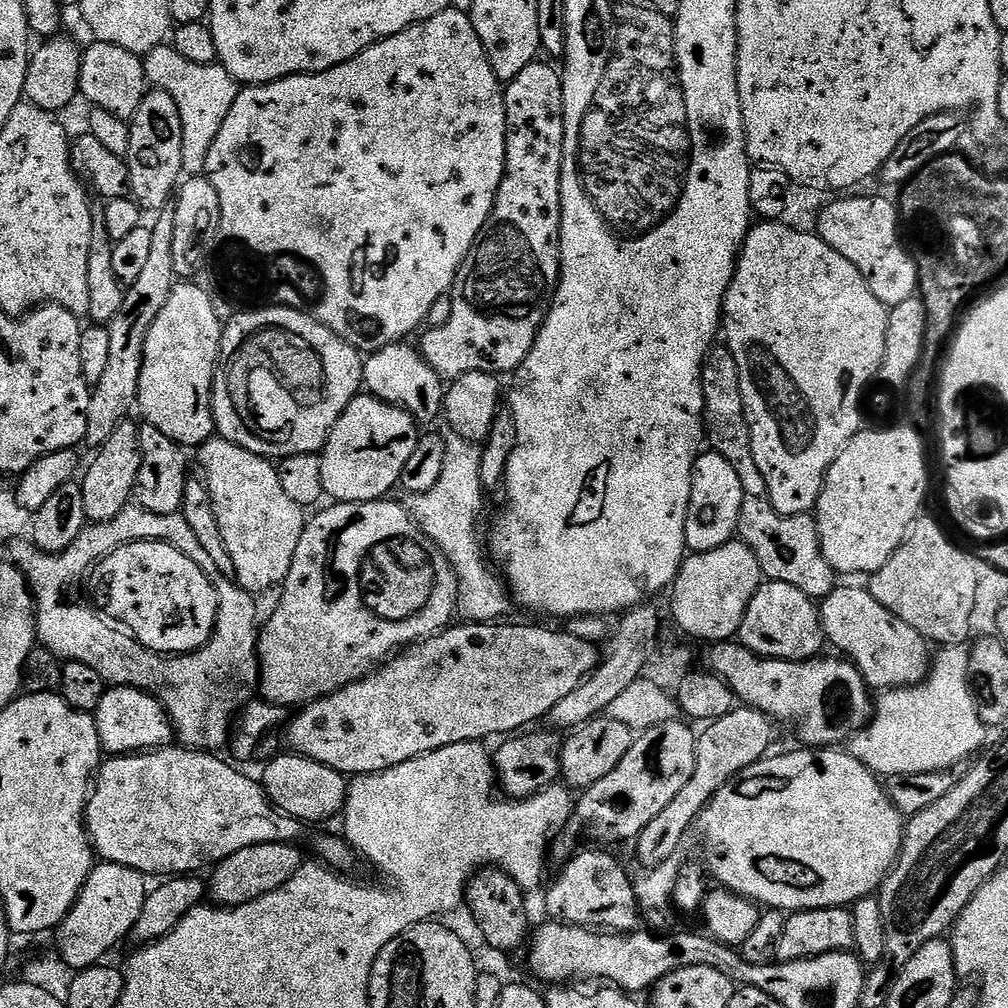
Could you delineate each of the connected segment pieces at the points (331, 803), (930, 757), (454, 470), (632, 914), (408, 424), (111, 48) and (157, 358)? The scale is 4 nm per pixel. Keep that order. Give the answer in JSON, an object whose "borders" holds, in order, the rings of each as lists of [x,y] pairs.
{"borders":[[[[287,754],[276,756],[264,768],[262,787],[269,800],[290,816],[295,816],[301,822],[308,820],[328,820],[340,811],[345,811],[348,800],[348,784],[341,773],[324,764],[311,760],[309,756]]],[[[948,646],[941,652],[944,653],[935,657],[931,671],[923,681],[885,691],[885,696],[875,701],[874,715],[868,727],[856,733],[850,741],[852,756],[881,778],[902,774],[946,772],[955,769],[959,760],[972,755],[975,757],[985,747],[983,744],[986,721],[980,710],[973,681],[970,679],[969,649],[964,646]]],[[[441,421],[439,424],[441,424],[441,426],[438,426],[438,431],[440,436],[443,438],[443,442],[446,444],[446,470],[442,470],[442,478],[438,478],[438,486],[434,486],[430,490],[426,490],[425,492],[413,495],[411,497],[412,504],[410,503],[410,511],[412,515],[420,521],[420,527],[423,528],[424,533],[426,533],[430,539],[434,540],[436,545],[438,545],[438,547],[440,547],[446,554],[446,558],[452,563],[453,570],[456,571],[457,576],[460,578],[460,602],[458,605],[459,615],[468,622],[490,624],[499,621],[501,618],[507,617],[504,615],[511,610],[512,604],[514,605],[514,597],[503,575],[498,574],[497,569],[496,572],[494,569],[492,569],[493,561],[490,559],[490,552],[486,547],[486,532],[485,529],[484,532],[482,529],[480,529],[480,527],[482,527],[484,524],[484,495],[486,495],[486,489],[484,487],[484,483],[482,482],[482,458],[484,457],[484,454],[480,444],[471,444],[466,438],[462,438],[462,434],[458,434],[458,432],[454,430],[454,428],[450,426],[447,421]]],[[[580,852],[567,861],[564,873],[552,884],[548,892],[548,908],[553,917],[559,918],[565,924],[581,924],[584,928],[593,930],[611,930],[616,934],[631,932],[637,927],[636,916],[641,915],[642,909],[637,897],[629,869],[624,869],[612,856],[604,852]]],[[[361,394],[353,398],[350,406],[346,406],[346,410],[328,435],[320,456],[324,467],[325,497],[346,504],[385,499],[391,493],[388,491],[400,484],[402,474],[406,470],[406,462],[410,462],[410,454],[414,454],[414,446],[418,446],[422,435],[422,429],[419,427],[421,428],[421,425],[416,417],[396,404],[388,404],[387,401],[379,400],[371,394]]],[[[92,42],[89,48],[85,47],[83,54],[79,95],[81,97],[85,96],[90,102],[89,105],[106,110],[120,120],[128,120],[138,110],[138,106],[142,106],[144,97],[150,88],[148,75],[144,73],[143,59],[137,53],[126,50],[122,46],[101,44],[99,42]]],[[[180,282],[173,287],[166,306],[146,334],[136,395],[138,412],[175,444],[199,446],[213,439],[216,412],[212,409],[212,383],[220,364],[221,335],[222,319],[216,313],[216,304],[196,282]]]]}

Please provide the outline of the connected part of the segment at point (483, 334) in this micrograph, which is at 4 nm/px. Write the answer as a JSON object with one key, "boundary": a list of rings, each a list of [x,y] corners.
{"boundary":[[[537,62],[526,66],[522,74],[507,81],[504,88],[506,106],[506,166],[504,181],[496,195],[490,218],[476,244],[464,259],[452,297],[450,322],[441,328],[428,328],[418,341],[427,362],[442,378],[455,378],[467,372],[515,373],[530,354],[536,336],[552,309],[552,299],[560,284],[560,227],[562,194],[560,175],[564,165],[564,82],[559,71]]]}

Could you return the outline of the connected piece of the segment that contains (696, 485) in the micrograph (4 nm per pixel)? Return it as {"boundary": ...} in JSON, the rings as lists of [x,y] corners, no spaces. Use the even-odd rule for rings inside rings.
{"boundary":[[[715,450],[701,451],[700,455],[696,457],[696,469],[692,472],[692,494],[686,524],[687,551],[689,553],[709,552],[710,550],[718,550],[718,546],[729,543],[737,535],[743,501],[742,478],[736,467],[721,452]]]}

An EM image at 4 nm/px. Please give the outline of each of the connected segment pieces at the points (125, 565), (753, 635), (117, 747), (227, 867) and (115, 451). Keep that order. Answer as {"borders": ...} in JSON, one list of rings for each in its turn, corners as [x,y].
{"borders":[[[[138,540],[123,544],[95,565],[92,575],[98,580],[96,584],[101,594],[98,602],[113,619],[128,624],[130,633],[148,649],[172,655],[176,650],[200,644],[216,629],[217,611],[220,609],[216,587],[193,559],[182,554],[180,548],[169,541]]],[[[768,580],[761,583],[754,594],[750,606],[744,611],[744,621],[738,633],[738,640],[743,647],[757,652],[759,656],[773,656],[776,660],[810,660],[821,655],[826,647],[823,623],[820,621],[820,609],[817,601],[807,596],[798,586],[790,586],[781,580]]],[[[112,686],[95,710],[101,749],[108,754],[143,752],[171,745],[174,725],[164,705],[140,686]]],[[[295,843],[288,844],[259,844],[258,846],[246,846],[246,850],[238,850],[238,854],[230,854],[230,858],[220,860],[217,863],[216,873],[210,880],[210,896],[217,905],[235,906],[256,900],[262,894],[270,894],[278,890],[306,862],[305,857],[300,857]]],[[[125,422],[118,426],[118,430],[114,430],[114,434],[110,434],[110,438],[106,438],[106,442],[101,444],[96,456],[92,460],[92,465],[88,468],[88,473],[82,479],[82,487],[84,489],[84,497],[86,498],[86,514],[89,521],[99,522],[101,520],[109,520],[114,518],[114,514],[118,514],[133,499],[136,483],[138,482],[138,470],[140,469],[140,430],[139,427],[132,422]]]]}

